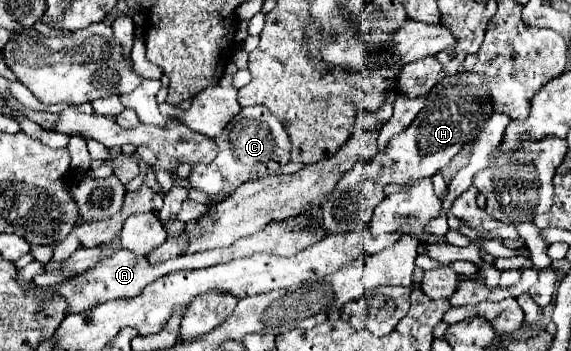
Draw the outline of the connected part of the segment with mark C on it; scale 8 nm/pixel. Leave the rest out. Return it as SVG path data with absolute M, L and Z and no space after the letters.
M249 106L243 108L229 124L223 128L221 136L215 138L219 152L211 164L197 164L191 170L189 184L191 188L203 192L205 196L213 198L209 204L209 212L221 200L225 200L231 192L235 192L243 182L259 180L263 176L275 176L281 166L289 164L291 154L291 140L283 128L283 124L267 112L267 108Z

